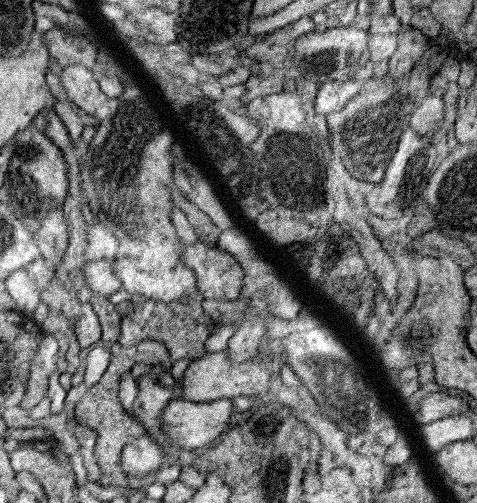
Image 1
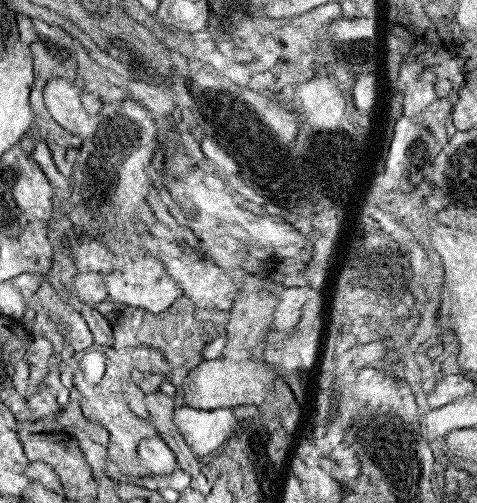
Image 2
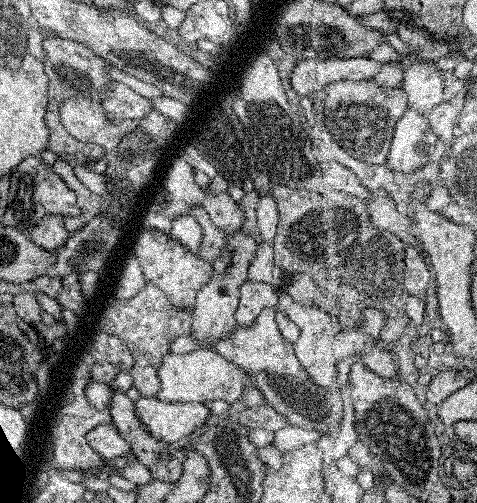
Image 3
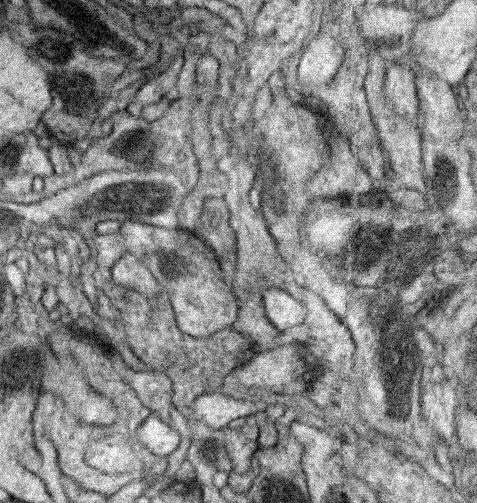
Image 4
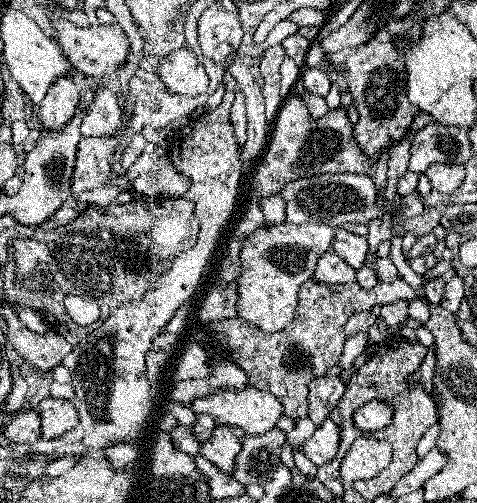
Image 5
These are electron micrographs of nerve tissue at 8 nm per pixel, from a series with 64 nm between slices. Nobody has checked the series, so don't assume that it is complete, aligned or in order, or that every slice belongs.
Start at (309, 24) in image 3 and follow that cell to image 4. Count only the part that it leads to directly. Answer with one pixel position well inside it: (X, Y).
(391, 30)

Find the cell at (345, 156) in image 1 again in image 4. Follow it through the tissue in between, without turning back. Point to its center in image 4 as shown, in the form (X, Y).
(403, 142)

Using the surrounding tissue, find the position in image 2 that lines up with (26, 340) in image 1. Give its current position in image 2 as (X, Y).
(18, 342)

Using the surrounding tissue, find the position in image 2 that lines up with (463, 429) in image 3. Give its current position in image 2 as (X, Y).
(456, 435)

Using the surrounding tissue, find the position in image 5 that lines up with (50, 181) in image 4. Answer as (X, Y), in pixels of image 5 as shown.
(411, 180)

